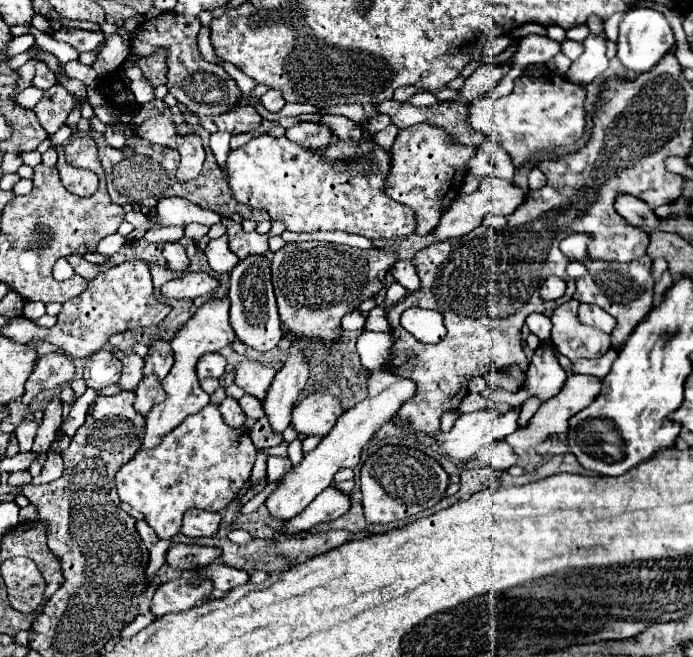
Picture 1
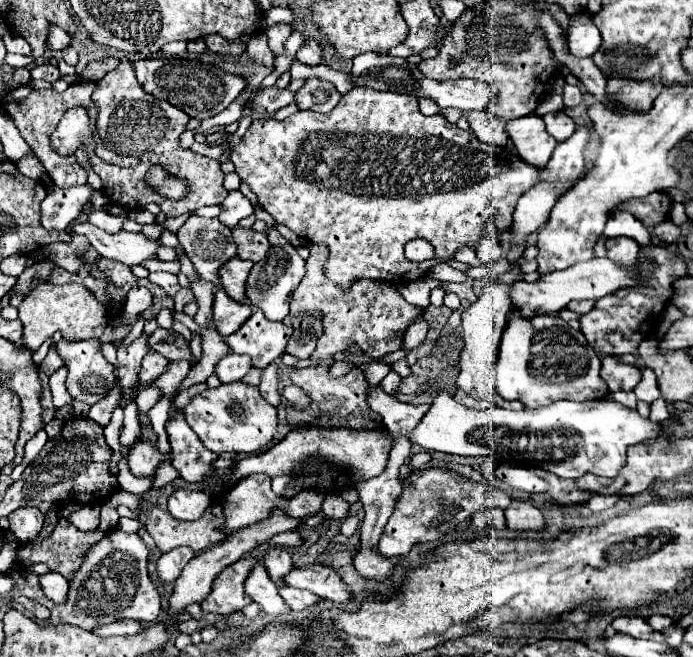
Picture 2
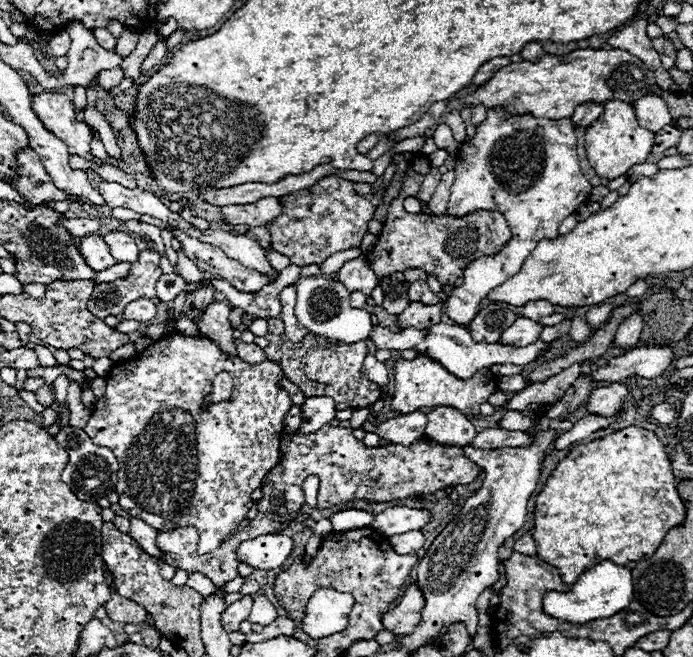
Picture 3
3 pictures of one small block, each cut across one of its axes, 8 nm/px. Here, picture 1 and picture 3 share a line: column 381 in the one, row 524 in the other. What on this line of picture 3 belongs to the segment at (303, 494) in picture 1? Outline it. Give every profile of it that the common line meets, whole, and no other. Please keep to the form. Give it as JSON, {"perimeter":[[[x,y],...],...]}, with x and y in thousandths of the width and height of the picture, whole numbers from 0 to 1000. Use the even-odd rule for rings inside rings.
{"perimeter":[[[569,770],[543,782],[534,801],[554,816],[566,816],[566,813],[583,813],[592,807],[609,807],[618,795],[620,795],[620,776]]]}

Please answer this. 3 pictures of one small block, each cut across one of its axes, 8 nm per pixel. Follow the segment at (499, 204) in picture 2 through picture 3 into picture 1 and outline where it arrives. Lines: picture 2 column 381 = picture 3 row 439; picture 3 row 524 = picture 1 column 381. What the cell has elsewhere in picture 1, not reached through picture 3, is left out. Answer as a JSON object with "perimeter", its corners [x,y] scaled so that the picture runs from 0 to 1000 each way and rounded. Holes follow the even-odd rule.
{"perimeter":[[[378,204],[364,210],[358,219],[332,228],[326,259],[332,298],[341,307],[364,320],[384,320],[392,335],[410,338],[418,353],[494,350],[502,356],[528,359],[534,365],[577,365],[595,356],[600,347],[597,320],[569,307],[566,301],[554,298],[554,292],[548,292],[554,283],[554,262],[560,262],[560,228],[545,225],[537,213],[522,210],[519,219],[485,213],[470,228],[450,234],[436,222],[413,213],[410,207],[395,210],[390,204]]]}

